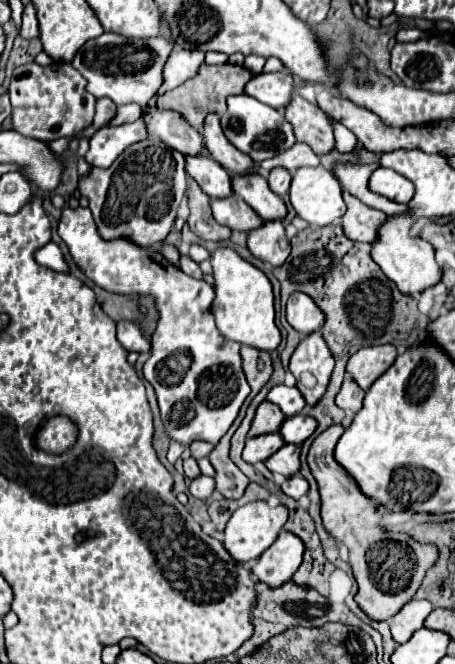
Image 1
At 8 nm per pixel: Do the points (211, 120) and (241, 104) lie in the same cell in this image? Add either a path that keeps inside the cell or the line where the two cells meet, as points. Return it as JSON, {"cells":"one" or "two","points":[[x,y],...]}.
{"cells":"two","points":[[221,115],[221,127],[230,144],[247,157],[250,157],[256,167]]}

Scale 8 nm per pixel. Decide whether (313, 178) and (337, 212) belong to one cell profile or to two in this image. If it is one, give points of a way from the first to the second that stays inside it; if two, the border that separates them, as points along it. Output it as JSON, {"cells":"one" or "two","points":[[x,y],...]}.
{"cells":"one","points":[[319,199]]}

